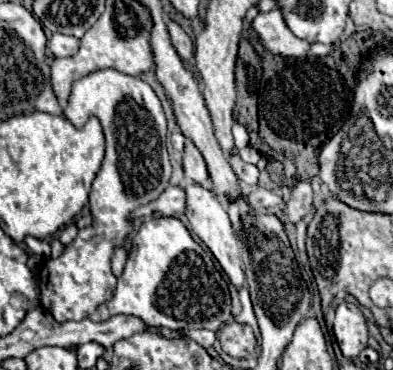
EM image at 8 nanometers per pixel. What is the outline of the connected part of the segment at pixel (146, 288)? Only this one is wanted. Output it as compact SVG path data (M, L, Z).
M152 218L144 220L134 234L132 250L128 254L124 274L118 278L114 298L104 302L96 310L96 316L102 322L116 314L134 314L144 318L150 326L174 330L208 328L216 332L232 320L230 310L228 282L222 272L214 268L212 254L194 242L182 220Z

